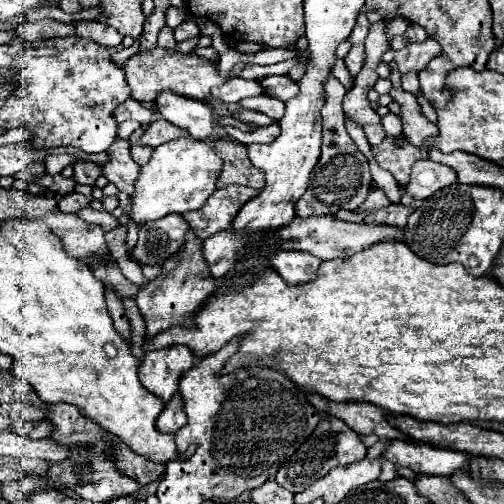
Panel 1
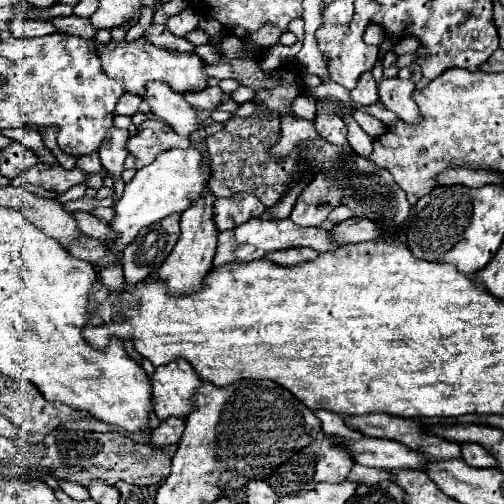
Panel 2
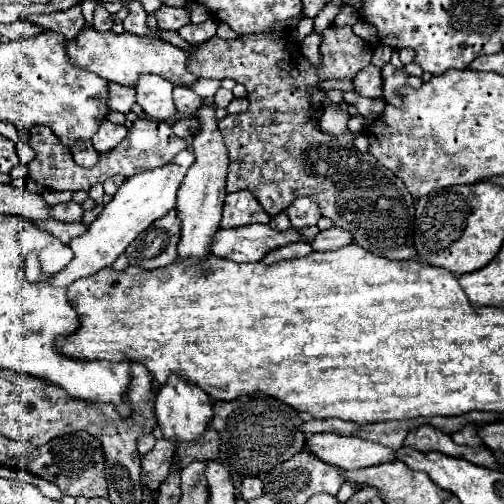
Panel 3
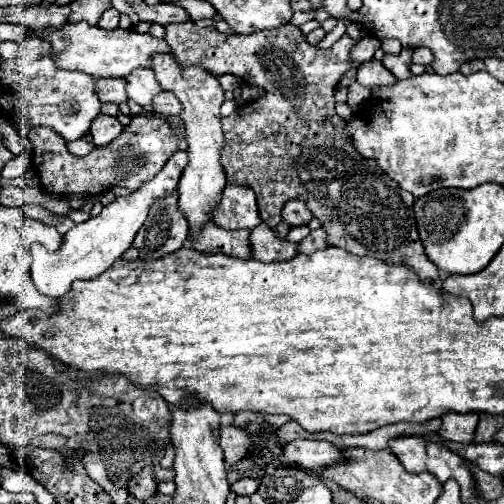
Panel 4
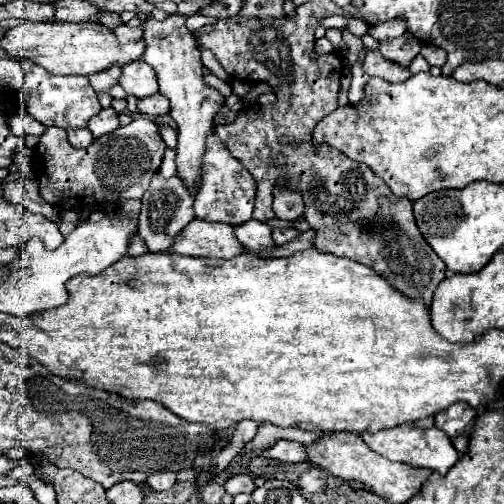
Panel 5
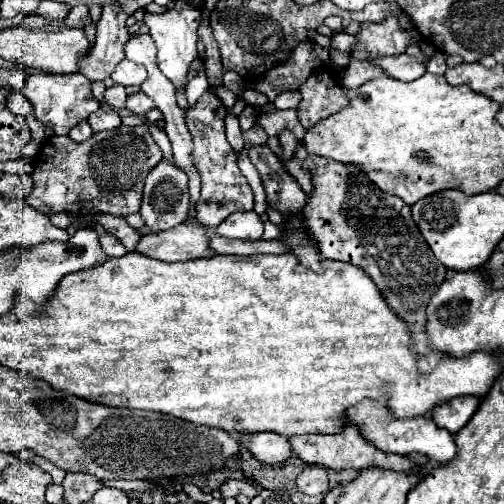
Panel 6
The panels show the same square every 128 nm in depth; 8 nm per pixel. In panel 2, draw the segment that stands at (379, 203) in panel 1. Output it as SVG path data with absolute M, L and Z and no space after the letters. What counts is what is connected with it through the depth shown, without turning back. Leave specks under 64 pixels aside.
M340 205L328 215L327 219L333 223L340 223L352 216L352 211L348 207Z

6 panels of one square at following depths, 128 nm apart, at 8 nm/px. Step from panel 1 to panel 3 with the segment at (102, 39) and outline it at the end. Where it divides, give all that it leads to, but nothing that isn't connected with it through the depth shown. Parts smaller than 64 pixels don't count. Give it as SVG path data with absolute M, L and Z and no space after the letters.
M80 4L62 10L62 12L52 12L52 14L30 14L30 16L20 16L20 18L28 18L34 24L40 24L40 28L44 30L54 30L58 34L62 34L66 40L72 40L74 36L78 36L78 32L84 28L84 16L80 10Z

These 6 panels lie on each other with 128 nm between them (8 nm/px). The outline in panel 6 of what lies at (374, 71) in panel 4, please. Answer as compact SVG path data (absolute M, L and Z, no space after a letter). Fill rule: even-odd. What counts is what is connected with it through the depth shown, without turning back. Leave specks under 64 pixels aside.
M344 32L334 33L331 37L331 46L340 52L350 52L354 48L356 38L352 38L350 34ZM408 54L378 58L376 66L380 66L388 76L402 80L402 82L412 82L426 72L426 64L414 56L408 56Z

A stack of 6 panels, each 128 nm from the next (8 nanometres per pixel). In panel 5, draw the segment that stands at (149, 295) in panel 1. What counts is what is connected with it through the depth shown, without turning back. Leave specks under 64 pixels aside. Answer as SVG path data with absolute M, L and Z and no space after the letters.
M174 14L168 16L166 20L158 22L154 18L148 18L144 22L144 60L154 68L160 84L160 94L170 100L170 116L178 124L178 176L190 186L198 176L200 176L200 160L206 150L206 134L212 130L214 116L224 104L224 96L206 86L202 76L204 76L204 66L200 62L200 50L198 44L192 36L192 32L186 28L186 16Z

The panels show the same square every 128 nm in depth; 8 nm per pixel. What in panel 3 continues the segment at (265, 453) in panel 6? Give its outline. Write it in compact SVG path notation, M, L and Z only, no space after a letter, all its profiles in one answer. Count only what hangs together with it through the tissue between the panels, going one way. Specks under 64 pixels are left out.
M312 434L308 436L306 450L318 460L342 470L360 470L396 458L396 452L382 444L338 434Z

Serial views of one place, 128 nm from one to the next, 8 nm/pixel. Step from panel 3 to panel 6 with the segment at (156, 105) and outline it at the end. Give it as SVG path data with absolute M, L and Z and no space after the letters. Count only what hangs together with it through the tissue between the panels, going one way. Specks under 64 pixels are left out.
M126 58L116 66L116 72L112 72L112 80L124 86L140 86L146 80L146 76L148 74L142 64L130 62Z

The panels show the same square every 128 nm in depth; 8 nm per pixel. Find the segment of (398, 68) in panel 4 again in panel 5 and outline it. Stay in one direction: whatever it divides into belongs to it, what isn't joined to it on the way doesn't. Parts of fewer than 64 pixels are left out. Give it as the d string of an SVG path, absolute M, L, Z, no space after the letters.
M402 34L400 38L388 38L378 42L378 50L382 52L382 56L402 66L408 66L412 58L420 52L420 48L420 40L416 40L416 36L412 34Z

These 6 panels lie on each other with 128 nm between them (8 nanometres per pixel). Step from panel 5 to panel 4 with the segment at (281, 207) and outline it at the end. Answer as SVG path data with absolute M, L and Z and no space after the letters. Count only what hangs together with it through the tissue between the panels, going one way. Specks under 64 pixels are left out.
M288 200L282 208L282 220L290 226L300 226L312 220L312 212L308 212L308 206L302 200Z

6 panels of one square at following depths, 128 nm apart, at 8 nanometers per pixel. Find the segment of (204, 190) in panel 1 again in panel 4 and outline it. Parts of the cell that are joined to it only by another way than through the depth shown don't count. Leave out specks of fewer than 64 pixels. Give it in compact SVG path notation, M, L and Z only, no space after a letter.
M178 150L168 158L168 164L158 172L158 176L152 182L146 182L138 192L132 192L126 198L116 198L110 206L102 208L102 212L88 222L76 224L72 230L68 230L62 236L62 246L58 252L46 252L44 246L32 244L32 282L44 296L50 298L62 298L66 292L70 292L70 284L76 278L96 278L106 268L110 268L116 260L122 258L122 254L132 246L132 240L140 226L144 224L148 216L148 208L154 204L156 198L164 198L170 192L176 190L180 174L188 162L186 152Z

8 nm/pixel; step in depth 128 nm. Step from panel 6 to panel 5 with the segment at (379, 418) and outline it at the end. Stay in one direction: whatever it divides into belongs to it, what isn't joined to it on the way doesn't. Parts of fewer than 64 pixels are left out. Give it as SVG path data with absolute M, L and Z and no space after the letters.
M402 424L402 426L392 428L392 430L380 430L376 434L364 432L362 438L368 444L368 448L372 448L374 452L378 452L380 456L384 456L388 460L398 460L398 462L406 462L406 464L412 464L412 466L418 466L418 468L438 470L442 476L458 460L458 452L452 446L452 440L448 438L448 434L444 430L438 430L438 428L420 430L412 424Z

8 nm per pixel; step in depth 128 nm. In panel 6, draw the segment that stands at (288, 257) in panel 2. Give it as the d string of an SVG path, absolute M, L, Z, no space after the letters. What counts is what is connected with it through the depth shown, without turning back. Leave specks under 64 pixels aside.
M236 212L236 216L228 216L224 224L214 228L218 236L226 238L240 238L240 240L260 240L262 238L262 220L252 212Z

